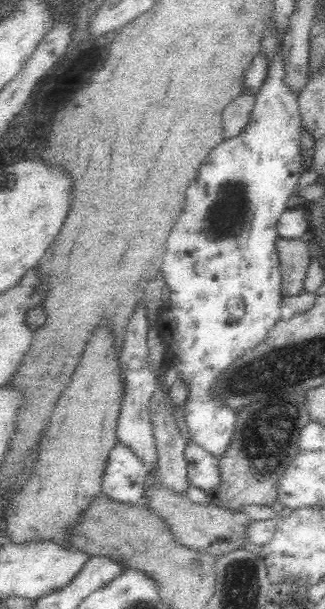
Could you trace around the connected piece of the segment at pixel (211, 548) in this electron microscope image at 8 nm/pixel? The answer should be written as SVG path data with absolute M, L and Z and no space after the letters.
M162 485L151 486L146 494L147 499L143 501L149 501L152 513L166 520L174 540L181 547L219 557L229 552L240 551L247 542L250 542L248 522L230 508L223 508L216 503L193 503L187 496L180 497Z

